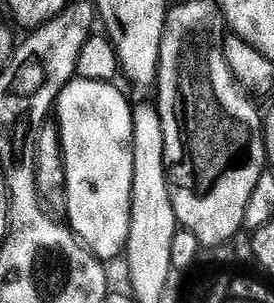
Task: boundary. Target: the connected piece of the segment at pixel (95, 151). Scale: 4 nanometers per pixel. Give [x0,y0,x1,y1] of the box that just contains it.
[56,76,136,260]

